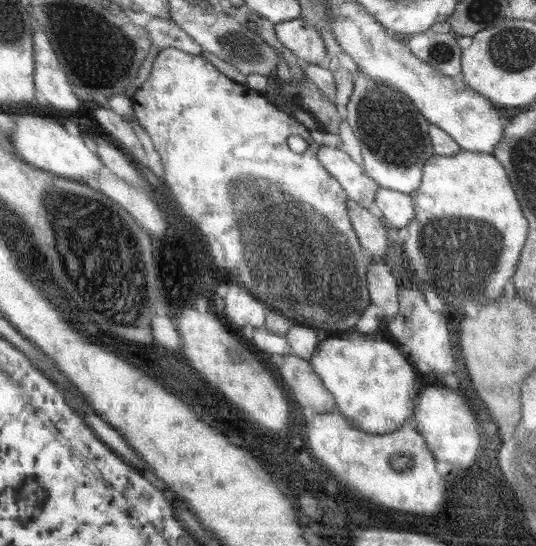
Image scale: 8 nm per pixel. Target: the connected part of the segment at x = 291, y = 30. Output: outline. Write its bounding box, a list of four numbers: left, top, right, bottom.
[274,16,327,64]

